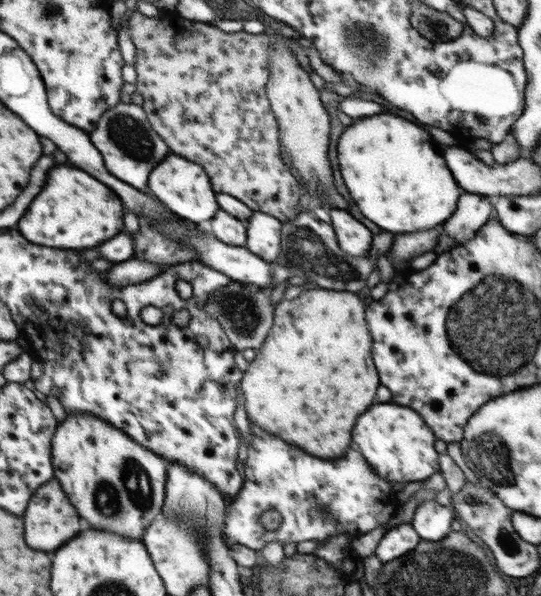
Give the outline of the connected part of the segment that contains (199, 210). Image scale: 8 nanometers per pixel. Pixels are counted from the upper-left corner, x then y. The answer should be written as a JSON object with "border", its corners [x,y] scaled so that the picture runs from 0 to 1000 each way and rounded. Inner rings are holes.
{"border":[[[311,260],[307,270],[292,277],[292,290],[277,297],[277,320],[303,341],[307,351],[314,351],[314,356],[359,376],[381,378],[407,351],[381,287],[370,277],[329,260]]]}

